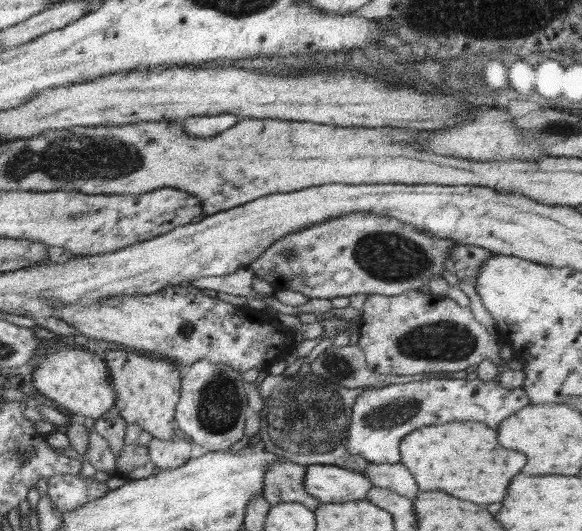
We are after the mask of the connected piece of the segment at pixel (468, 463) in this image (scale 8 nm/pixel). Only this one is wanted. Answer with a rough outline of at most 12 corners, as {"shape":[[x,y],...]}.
{"shape":[[481,422],[409,432],[419,491],[501,502],[526,465]]}

